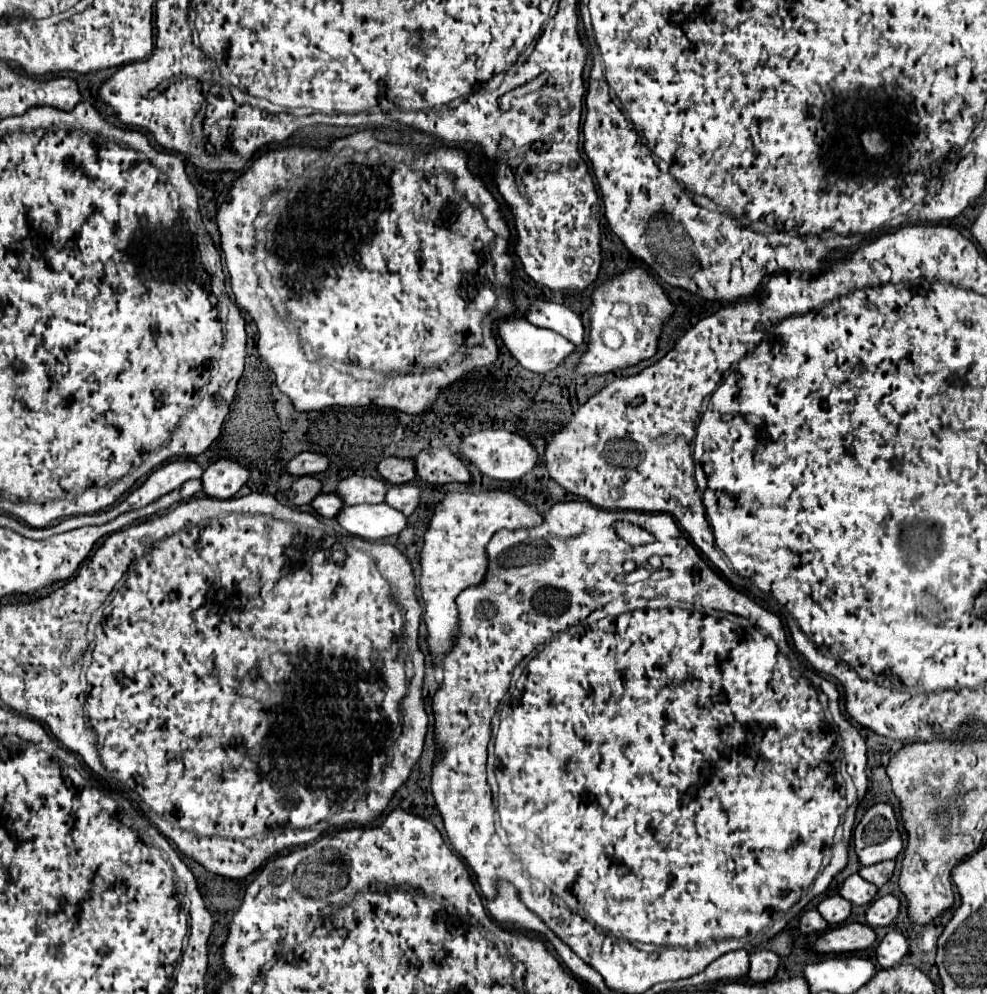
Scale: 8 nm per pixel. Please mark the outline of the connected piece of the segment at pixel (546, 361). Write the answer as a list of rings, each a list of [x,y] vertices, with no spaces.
[[[509,317],[497,321],[497,335],[501,337],[503,345],[509,349],[509,353],[519,361],[521,367],[533,371],[533,373],[547,373],[549,369],[555,369],[575,347],[565,337],[557,335],[555,331],[541,329],[525,321],[523,317]]]

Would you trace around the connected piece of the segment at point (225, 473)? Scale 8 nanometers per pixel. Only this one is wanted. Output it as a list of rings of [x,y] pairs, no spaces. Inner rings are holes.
[[[221,459],[205,469],[201,477],[203,493],[213,499],[231,499],[245,485],[247,479],[249,479],[249,469],[245,469],[235,461]]]

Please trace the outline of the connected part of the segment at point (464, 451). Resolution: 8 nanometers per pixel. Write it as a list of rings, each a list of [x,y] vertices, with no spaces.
[[[487,429],[487,431],[477,431],[467,435],[465,439],[461,439],[459,455],[461,459],[475,465],[483,475],[499,481],[513,481],[523,477],[535,467],[535,461],[537,461],[535,447],[525,437],[517,433],[509,433],[505,429]]]

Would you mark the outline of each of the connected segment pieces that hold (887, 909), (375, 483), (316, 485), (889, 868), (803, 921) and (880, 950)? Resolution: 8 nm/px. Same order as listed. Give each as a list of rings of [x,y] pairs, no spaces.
[[[885,895],[869,905],[865,919],[871,927],[885,927],[897,917],[897,911],[899,911],[899,899],[893,895]]]
[[[351,475],[339,481],[335,495],[345,505],[359,505],[359,503],[381,503],[385,499],[385,481],[377,477],[359,477]]]
[[[305,475],[305,477],[295,479],[295,483],[291,485],[287,493],[287,499],[291,505],[301,507],[301,505],[311,503],[319,495],[319,491],[321,491],[321,481],[315,479],[313,475]]]
[[[881,861],[881,863],[869,865],[869,867],[861,867],[859,875],[877,887],[883,887],[891,879],[893,869],[895,869],[895,861]]]
[[[805,911],[801,917],[799,917],[799,931],[803,935],[815,935],[815,933],[823,933],[827,929],[827,921],[815,911]]]
[[[889,931],[881,943],[877,945],[877,951],[875,951],[875,959],[877,963],[883,967],[883,969],[889,969],[893,965],[897,965],[909,951],[909,943],[907,939],[897,933],[897,931]]]

